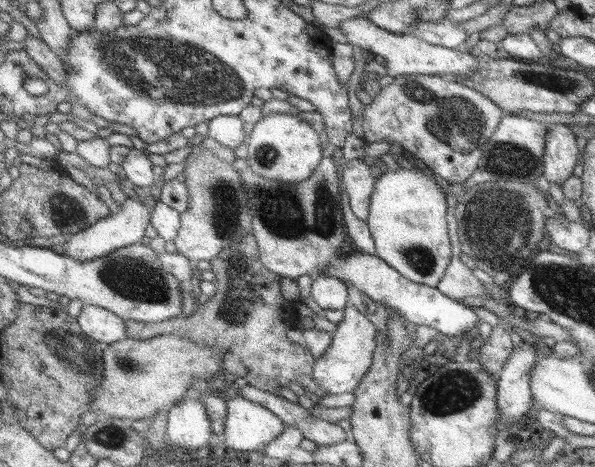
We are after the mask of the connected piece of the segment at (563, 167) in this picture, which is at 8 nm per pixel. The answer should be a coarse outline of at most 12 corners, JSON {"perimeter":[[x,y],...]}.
{"perimeter":[[553,123],[545,137],[542,180],[573,175],[579,146],[569,125]]}

